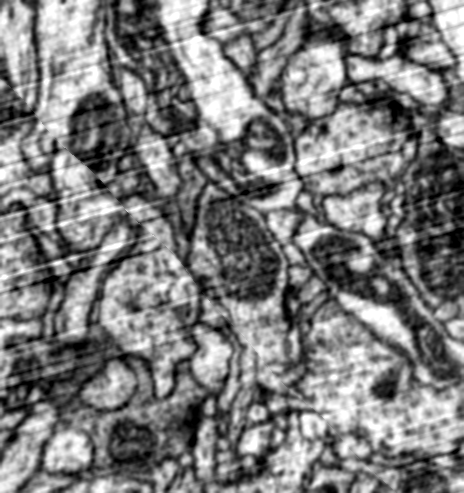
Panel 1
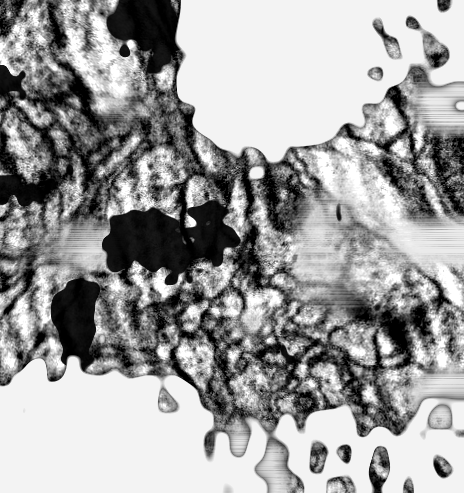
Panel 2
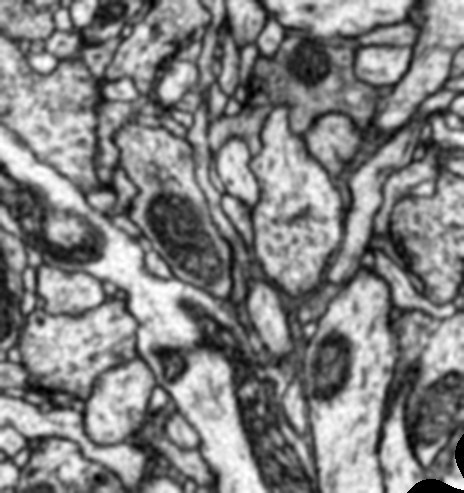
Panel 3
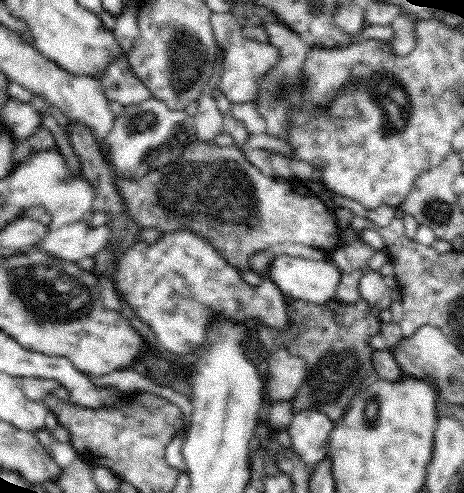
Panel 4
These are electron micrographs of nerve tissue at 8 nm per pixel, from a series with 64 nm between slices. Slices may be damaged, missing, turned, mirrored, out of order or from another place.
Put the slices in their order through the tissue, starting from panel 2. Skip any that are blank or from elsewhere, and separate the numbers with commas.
2, 3, 1, 4

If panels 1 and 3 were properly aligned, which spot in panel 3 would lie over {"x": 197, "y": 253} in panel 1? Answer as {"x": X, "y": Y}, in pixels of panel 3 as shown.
{"x": 234, "y": 240}

